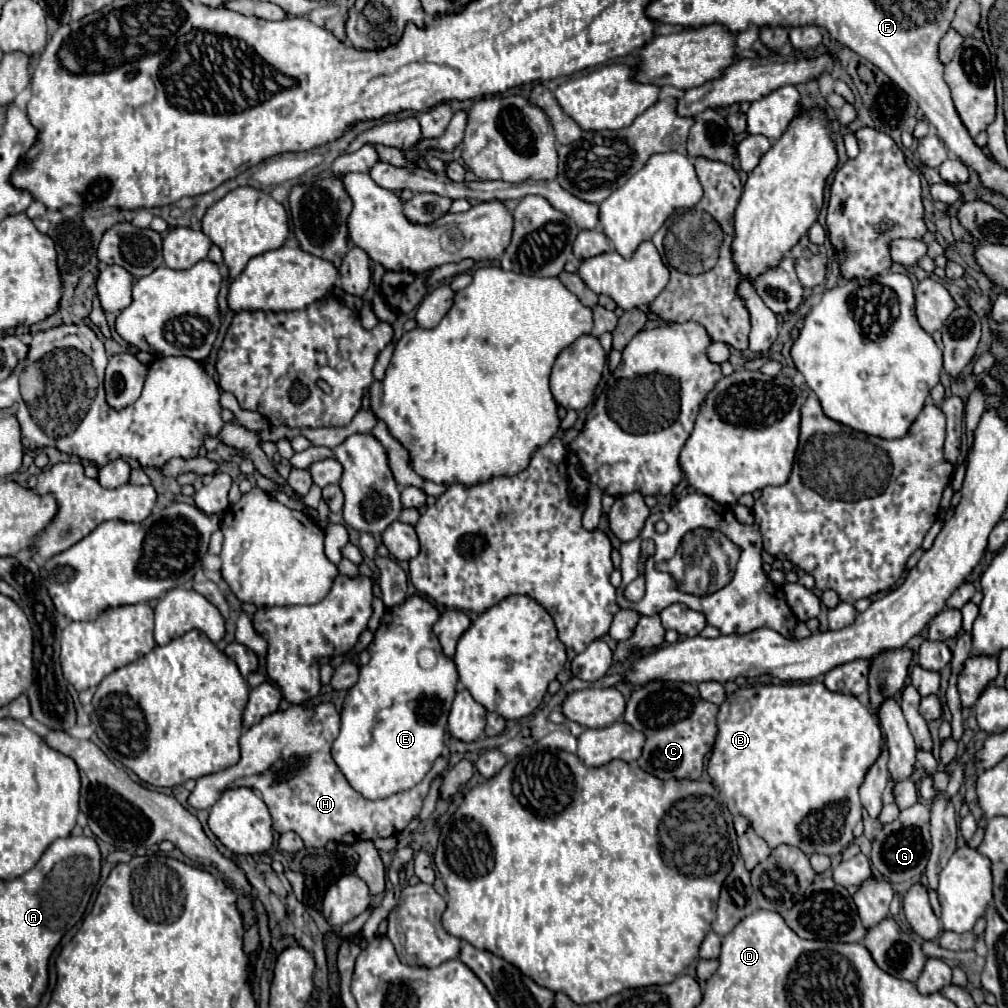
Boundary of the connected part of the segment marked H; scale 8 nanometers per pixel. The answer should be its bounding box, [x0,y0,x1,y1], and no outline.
[188,701,448,847]

